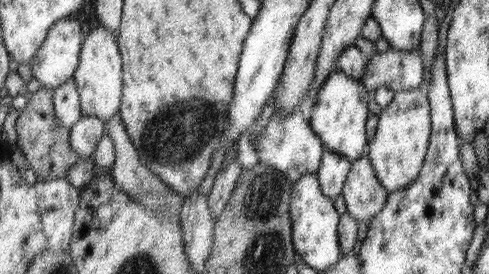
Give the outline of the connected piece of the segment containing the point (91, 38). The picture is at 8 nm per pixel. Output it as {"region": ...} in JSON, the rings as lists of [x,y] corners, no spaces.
{"region":[[[101,23],[86,32],[83,51],[75,80],[78,84],[83,115],[97,115],[106,123],[121,110],[123,103],[123,55],[116,33],[108,31]]]}

